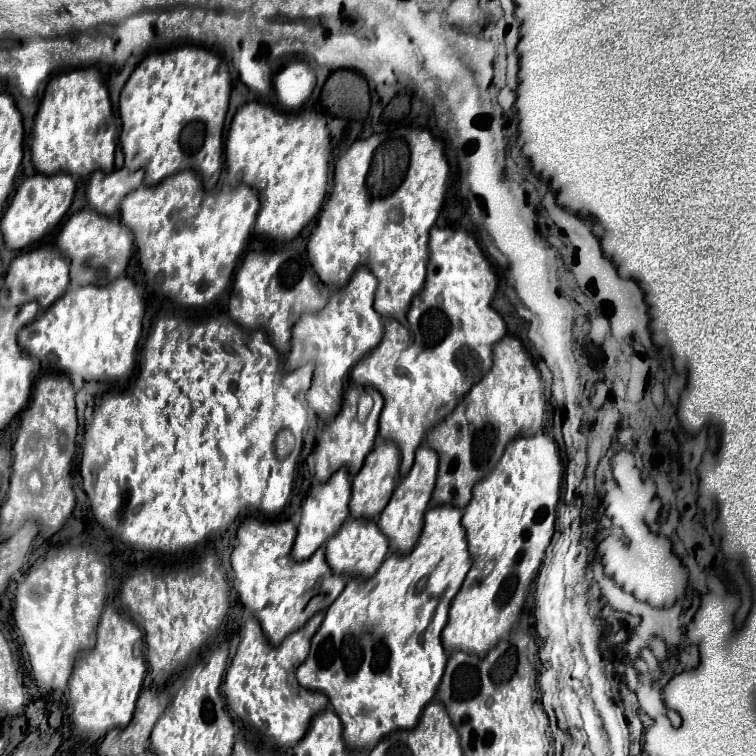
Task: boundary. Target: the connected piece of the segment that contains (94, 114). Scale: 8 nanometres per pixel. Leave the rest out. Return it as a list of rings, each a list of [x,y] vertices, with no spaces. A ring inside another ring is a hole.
[[[78,68],[52,78],[34,120],[32,162],[40,174],[66,172],[90,176],[94,170],[112,172],[116,150],[116,120],[108,90],[96,68]]]

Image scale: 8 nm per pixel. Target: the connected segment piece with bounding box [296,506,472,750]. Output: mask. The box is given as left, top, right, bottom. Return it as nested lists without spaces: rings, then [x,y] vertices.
[[[432,506],[426,512],[426,528],[410,554],[390,554],[372,578],[352,578],[342,594],[326,610],[320,630],[314,634],[306,662],[296,670],[296,680],[308,690],[324,692],[344,728],[344,742],[350,750],[370,750],[382,736],[396,730],[410,730],[418,724],[420,712],[436,694],[446,668],[446,652],[440,634],[448,622],[448,608],[458,594],[470,566],[466,532],[460,524],[462,510]]]

